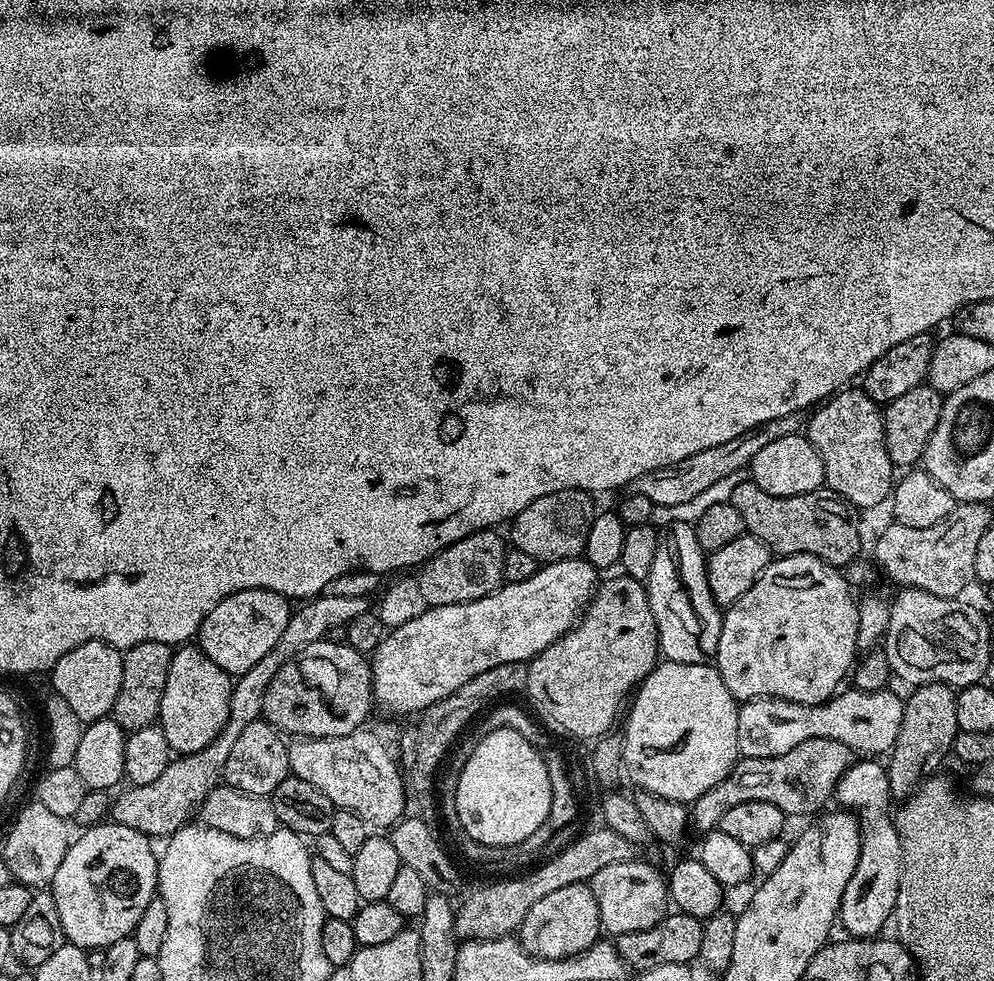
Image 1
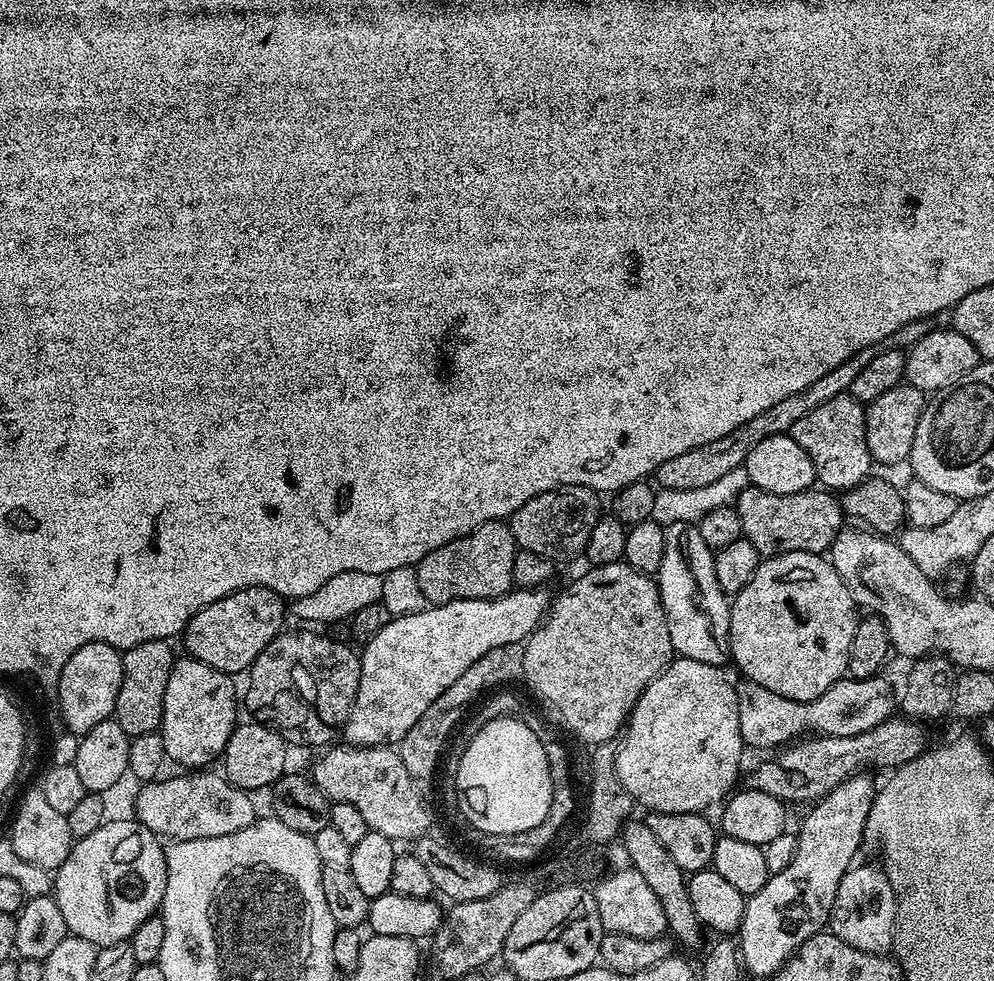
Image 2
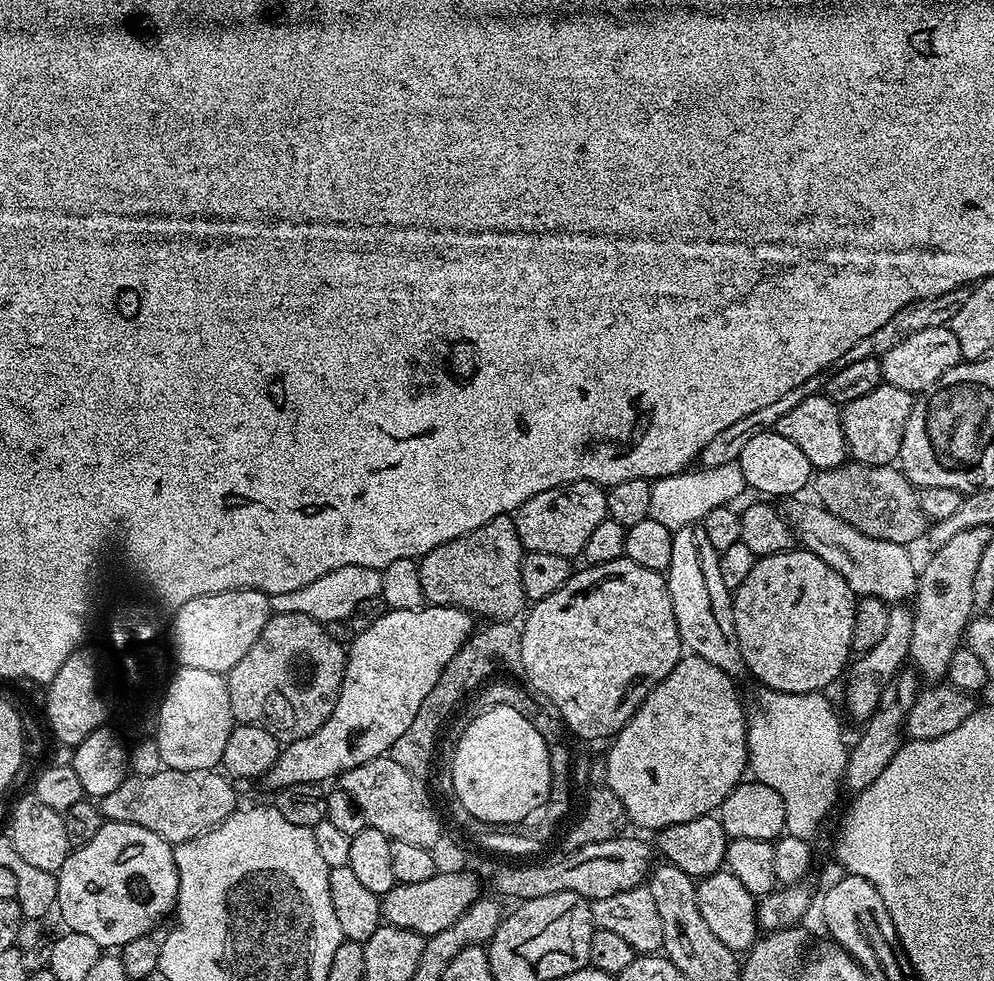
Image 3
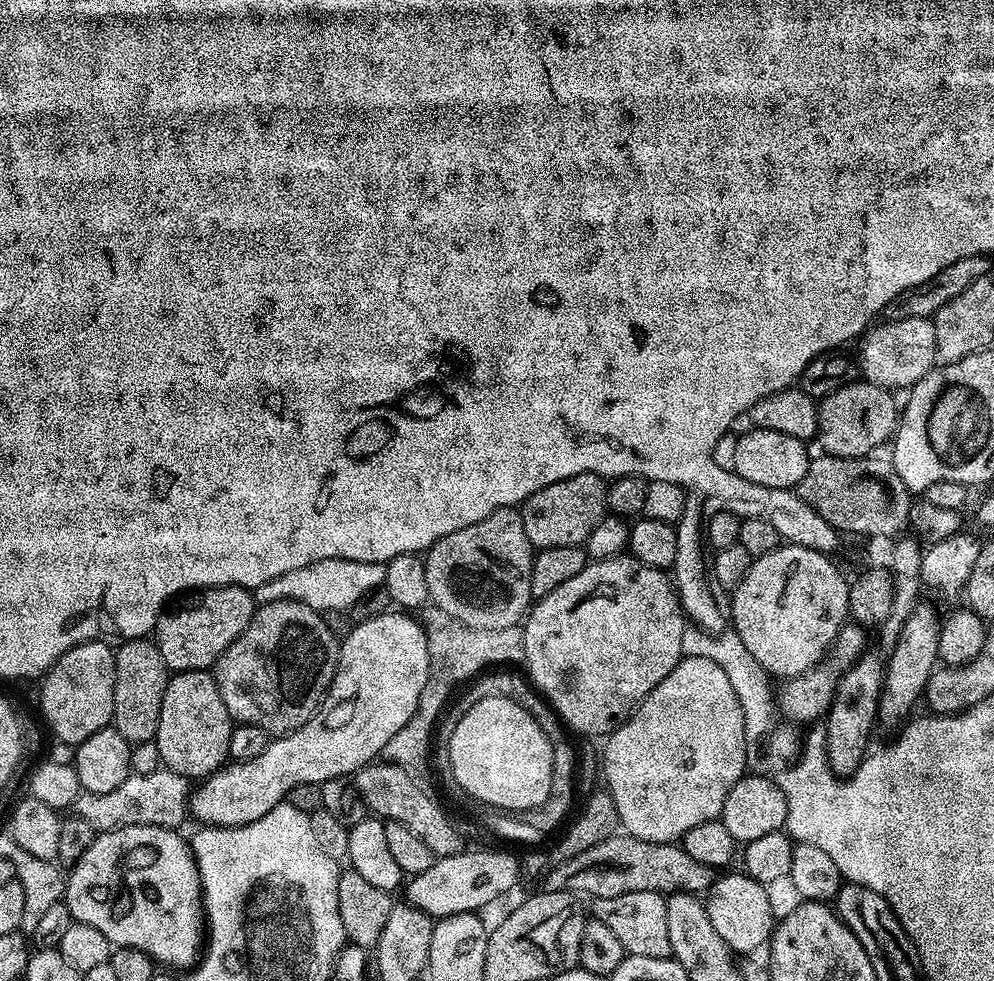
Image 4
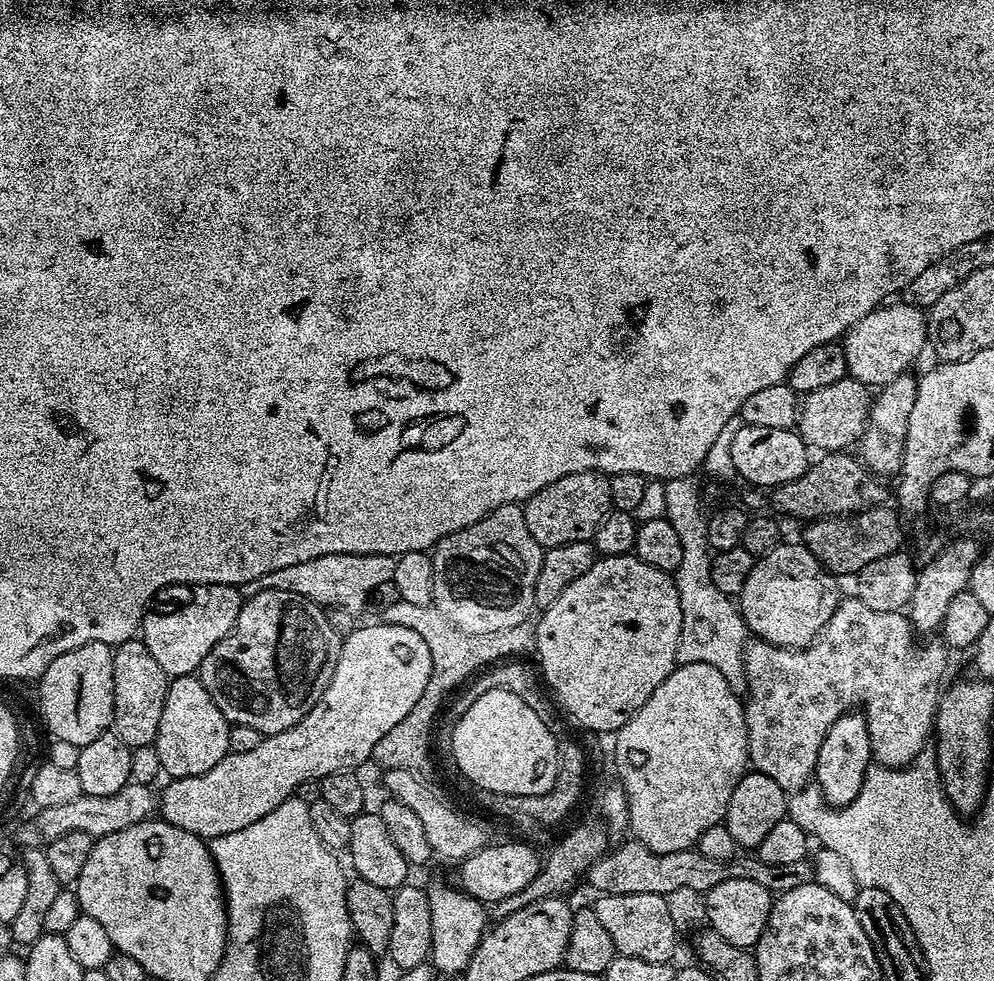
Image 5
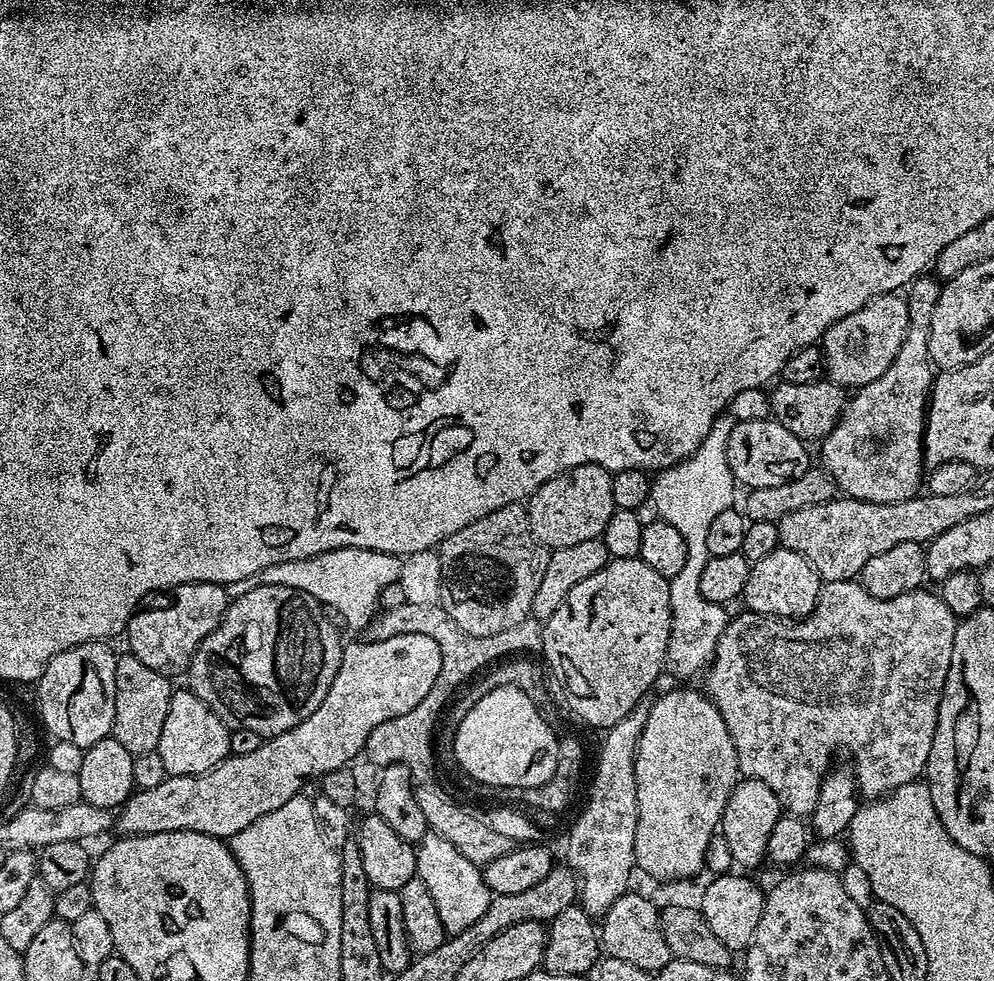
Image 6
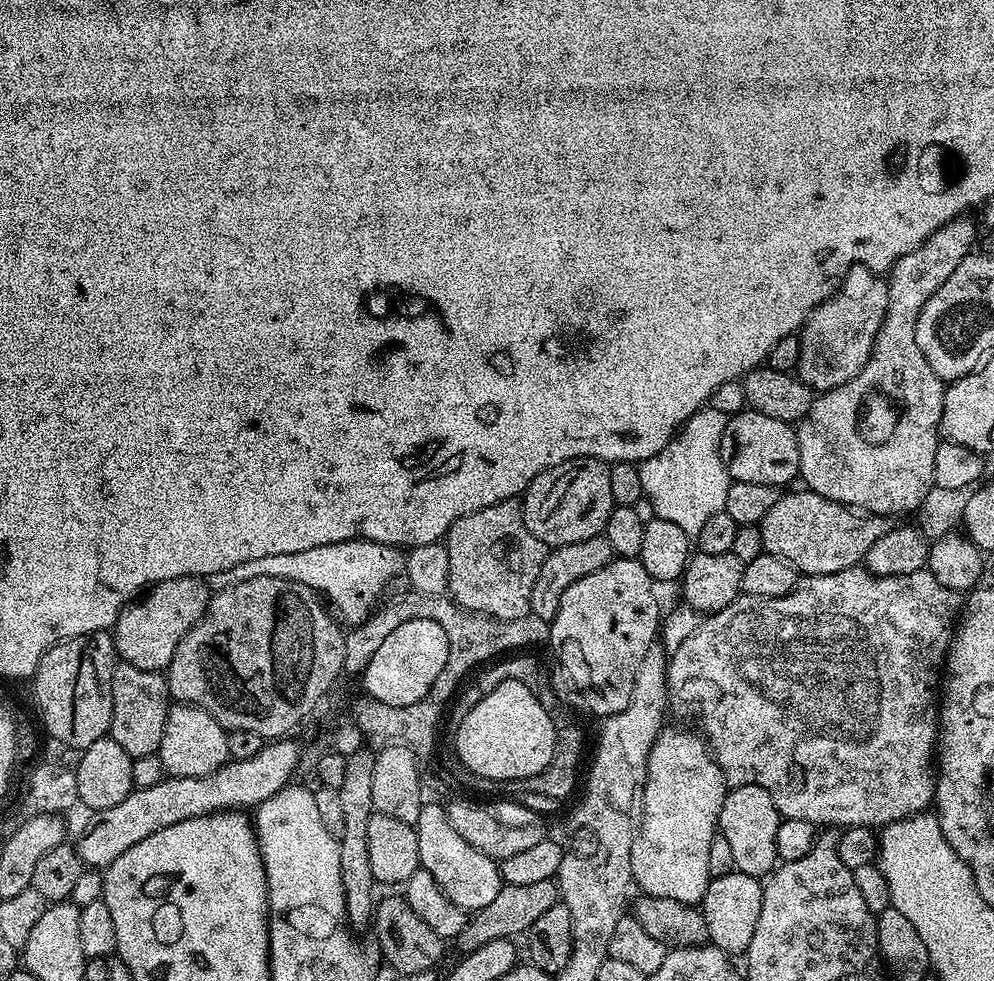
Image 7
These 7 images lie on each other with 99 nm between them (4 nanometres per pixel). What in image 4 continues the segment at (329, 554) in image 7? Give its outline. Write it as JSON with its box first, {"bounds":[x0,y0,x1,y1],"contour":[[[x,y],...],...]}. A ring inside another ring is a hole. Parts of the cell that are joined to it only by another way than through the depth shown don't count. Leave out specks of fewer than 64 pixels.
{"bounds":[254,558,386,614],"contour":[[[326,558],[322,562],[310,562],[302,570],[290,570],[282,578],[276,578],[254,589],[257,605],[275,600],[297,600],[321,614],[347,613],[370,590],[381,587],[386,578],[385,565],[378,562],[354,562],[346,558]]]}

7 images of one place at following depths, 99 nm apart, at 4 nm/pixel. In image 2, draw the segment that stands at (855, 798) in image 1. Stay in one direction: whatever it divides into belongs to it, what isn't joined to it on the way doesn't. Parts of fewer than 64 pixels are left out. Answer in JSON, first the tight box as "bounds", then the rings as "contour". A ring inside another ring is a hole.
{"bounds":[828,864,896,954],"contour":[[[864,864],[861,868],[853,866],[848,869],[842,882],[838,882],[838,894],[834,894],[828,924],[835,936],[858,950],[884,954],[891,949],[896,929],[896,895],[883,867]]]}

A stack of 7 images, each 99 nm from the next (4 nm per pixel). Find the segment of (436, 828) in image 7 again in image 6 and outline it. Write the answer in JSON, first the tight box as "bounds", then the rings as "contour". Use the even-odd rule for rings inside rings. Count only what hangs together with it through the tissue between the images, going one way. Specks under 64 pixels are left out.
{"bounds":[416,830,493,934],"contour":[[[429,830],[422,837],[416,849],[416,879],[421,880],[434,898],[434,906],[438,910],[438,918],[442,918],[445,933],[455,934],[466,930],[466,926],[474,926],[482,914],[486,914],[486,906],[490,906],[493,892],[484,885],[484,874],[481,865],[470,862],[446,838]]]}

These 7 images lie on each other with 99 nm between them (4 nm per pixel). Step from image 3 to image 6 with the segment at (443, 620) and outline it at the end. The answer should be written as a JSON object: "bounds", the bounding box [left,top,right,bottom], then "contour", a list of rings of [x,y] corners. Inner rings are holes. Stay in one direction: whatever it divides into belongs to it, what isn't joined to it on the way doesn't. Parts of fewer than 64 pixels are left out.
{"bounds":[114,632,444,838],"contour":[[[403,632],[397,636],[386,636],[382,640],[365,639],[364,644],[348,644],[343,645],[340,653],[340,665],[334,674],[334,682],[330,682],[330,690],[326,690],[326,698],[322,698],[322,702],[318,702],[318,710],[314,710],[314,714],[310,714],[310,718],[306,718],[302,722],[298,722],[298,726],[294,726],[290,730],[286,730],[277,736],[269,736],[258,746],[258,750],[253,750],[250,754],[238,754],[237,756],[229,755],[218,766],[214,766],[206,774],[198,774],[197,776],[165,776],[162,782],[158,782],[158,786],[150,786],[149,788],[141,788],[133,791],[126,803],[119,809],[118,815],[114,820],[114,828],[120,836],[145,836],[146,834],[158,834],[159,832],[205,832],[211,836],[219,836],[221,838],[230,838],[234,834],[238,834],[238,830],[246,830],[246,826],[250,826],[250,822],[254,822],[258,818],[262,818],[262,814],[270,814],[270,810],[278,810],[278,806],[282,806],[282,802],[290,802],[290,798],[294,798],[301,791],[300,788],[308,779],[319,778],[322,773],[330,770],[338,770],[339,768],[351,765],[352,759],[356,755],[364,752],[364,743],[366,738],[370,738],[370,730],[374,730],[374,726],[378,726],[382,722],[386,722],[390,718],[398,718],[398,714],[406,714],[410,710],[414,710],[414,706],[418,706],[418,702],[422,702],[422,698],[426,698],[426,694],[430,694],[430,686],[434,686],[434,682],[438,678],[438,674],[444,668],[442,662],[442,654],[438,642],[434,638],[430,638],[426,634],[416,634],[414,632]]]}

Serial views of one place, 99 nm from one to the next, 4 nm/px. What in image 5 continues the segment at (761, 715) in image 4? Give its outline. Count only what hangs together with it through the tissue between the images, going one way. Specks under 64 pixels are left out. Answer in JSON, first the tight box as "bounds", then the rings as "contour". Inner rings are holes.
{"bounds":[663,478,746,694],"contour":[[[692,478],[683,480],[669,480],[663,485],[664,488],[664,512],[663,515],[678,530],[678,538],[682,538],[682,562],[676,568],[674,579],[678,598],[682,606],[682,630],[678,634],[677,661],[680,664],[706,663],[714,666],[722,678],[732,689],[740,694],[745,691],[746,681],[744,678],[744,650],[746,647],[746,629],[744,620],[740,617],[737,605],[729,597],[721,594],[712,584],[712,556],[706,538],[706,512],[700,509],[700,492],[696,489],[697,481]]]}

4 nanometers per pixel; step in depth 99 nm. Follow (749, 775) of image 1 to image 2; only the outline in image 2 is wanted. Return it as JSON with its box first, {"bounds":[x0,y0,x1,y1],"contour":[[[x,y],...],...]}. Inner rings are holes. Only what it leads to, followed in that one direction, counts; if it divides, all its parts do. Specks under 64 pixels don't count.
{"bounds":[750,716,928,805],"contour":[[[893,716],[879,723],[874,730],[848,736],[812,736],[777,751],[773,760],[764,760],[752,772],[750,787],[762,790],[762,794],[774,794],[774,798],[807,805],[829,793],[850,776],[870,766],[894,770],[913,761],[928,746],[925,728],[917,721],[904,716]]]}

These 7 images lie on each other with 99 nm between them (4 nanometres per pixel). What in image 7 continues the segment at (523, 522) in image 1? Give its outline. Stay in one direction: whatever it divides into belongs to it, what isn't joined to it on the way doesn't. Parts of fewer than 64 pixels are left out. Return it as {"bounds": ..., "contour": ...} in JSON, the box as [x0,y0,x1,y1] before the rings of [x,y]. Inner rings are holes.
{"bounds":[522,456,614,546],"contour":[[[583,456],[538,474],[522,497],[524,521],[528,529],[545,546],[582,542],[601,535],[614,507],[608,469],[605,461]]]}

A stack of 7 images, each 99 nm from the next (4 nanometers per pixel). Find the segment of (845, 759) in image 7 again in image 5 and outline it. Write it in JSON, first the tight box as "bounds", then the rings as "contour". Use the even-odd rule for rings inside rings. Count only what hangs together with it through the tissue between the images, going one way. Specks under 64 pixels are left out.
{"bounds":[743,598,949,794],"contour":[[[844,598],[838,607],[830,614],[826,626],[816,635],[816,639],[804,648],[778,648],[775,644],[763,642],[752,642],[744,650],[744,678],[746,681],[746,699],[743,701],[744,722],[748,731],[748,759],[751,767],[755,771],[766,774],[766,778],[774,778],[778,786],[782,786],[785,794],[800,791],[802,788],[809,787],[816,771],[816,759],[818,758],[818,746],[822,746],[822,738],[826,738],[826,730],[834,726],[844,712],[851,712],[861,708],[864,718],[868,723],[868,737],[872,743],[872,759],[881,768],[904,768],[910,764],[915,756],[921,752],[929,743],[930,737],[934,732],[936,723],[936,708],[940,705],[942,695],[942,685],[945,683],[944,671],[948,668],[949,649],[943,643],[924,644],[921,648],[916,648],[912,641],[914,629],[911,620],[904,612],[883,612],[882,610],[870,610],[860,600],[855,598]]]}

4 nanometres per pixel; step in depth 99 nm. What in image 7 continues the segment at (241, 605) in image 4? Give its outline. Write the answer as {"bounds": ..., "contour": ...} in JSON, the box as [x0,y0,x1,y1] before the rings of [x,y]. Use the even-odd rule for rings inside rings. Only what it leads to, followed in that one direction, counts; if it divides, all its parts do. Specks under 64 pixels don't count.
{"bounds":[114,576,210,673],"contour":[[[183,576],[153,584],[135,602],[128,605],[114,625],[116,655],[138,670],[163,673],[174,658],[178,642],[200,621],[208,608],[210,593],[201,577]]]}

